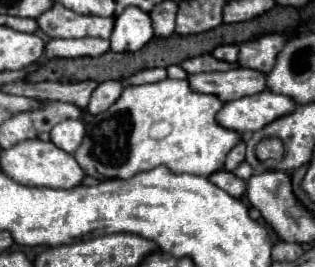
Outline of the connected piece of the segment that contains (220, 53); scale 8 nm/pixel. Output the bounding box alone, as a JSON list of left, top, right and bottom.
[212,45,238,61]

